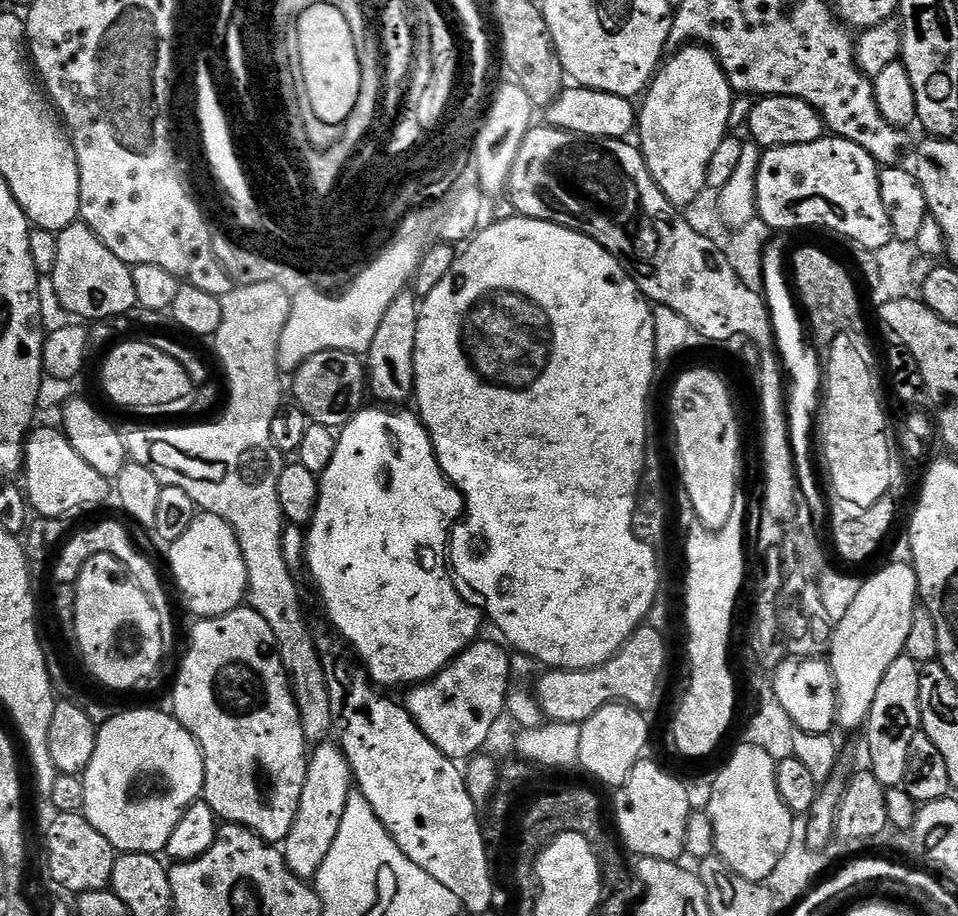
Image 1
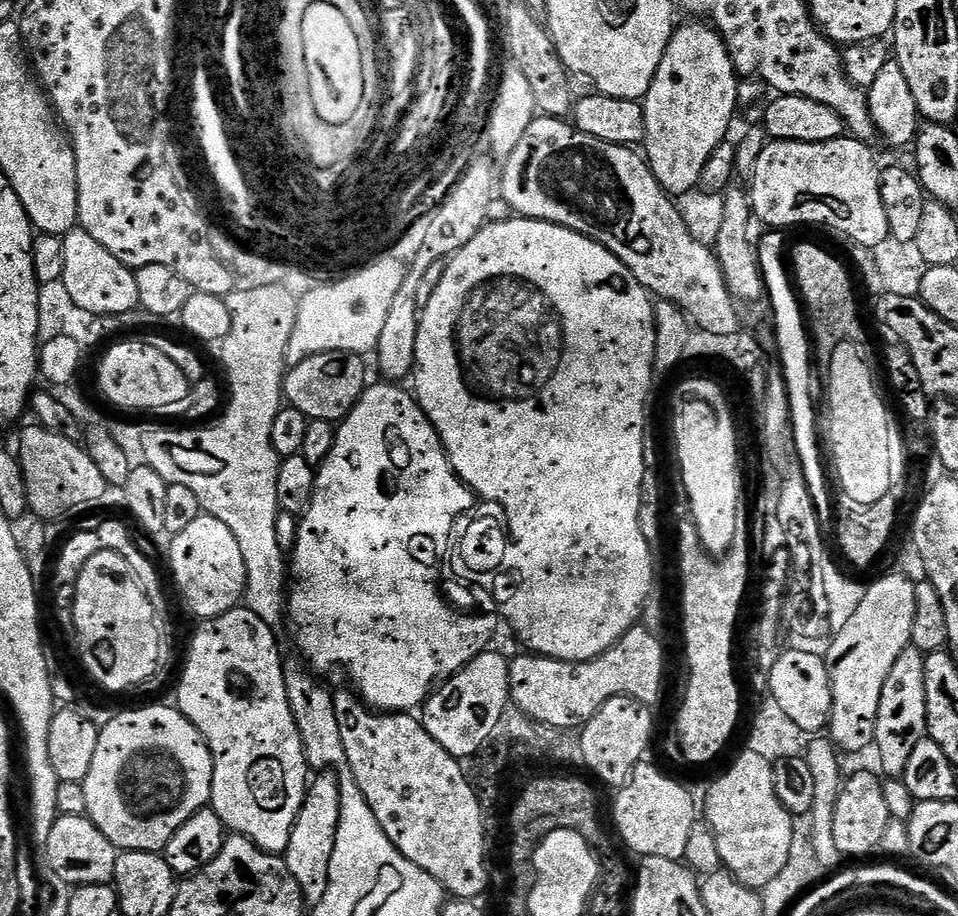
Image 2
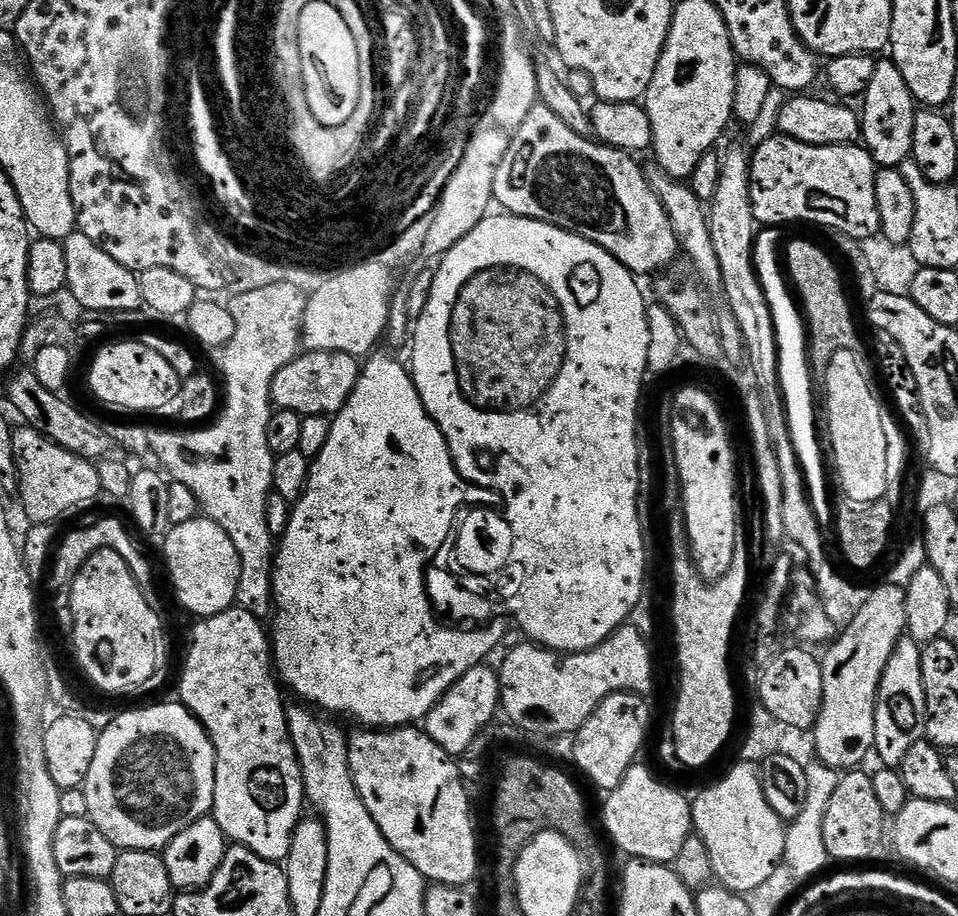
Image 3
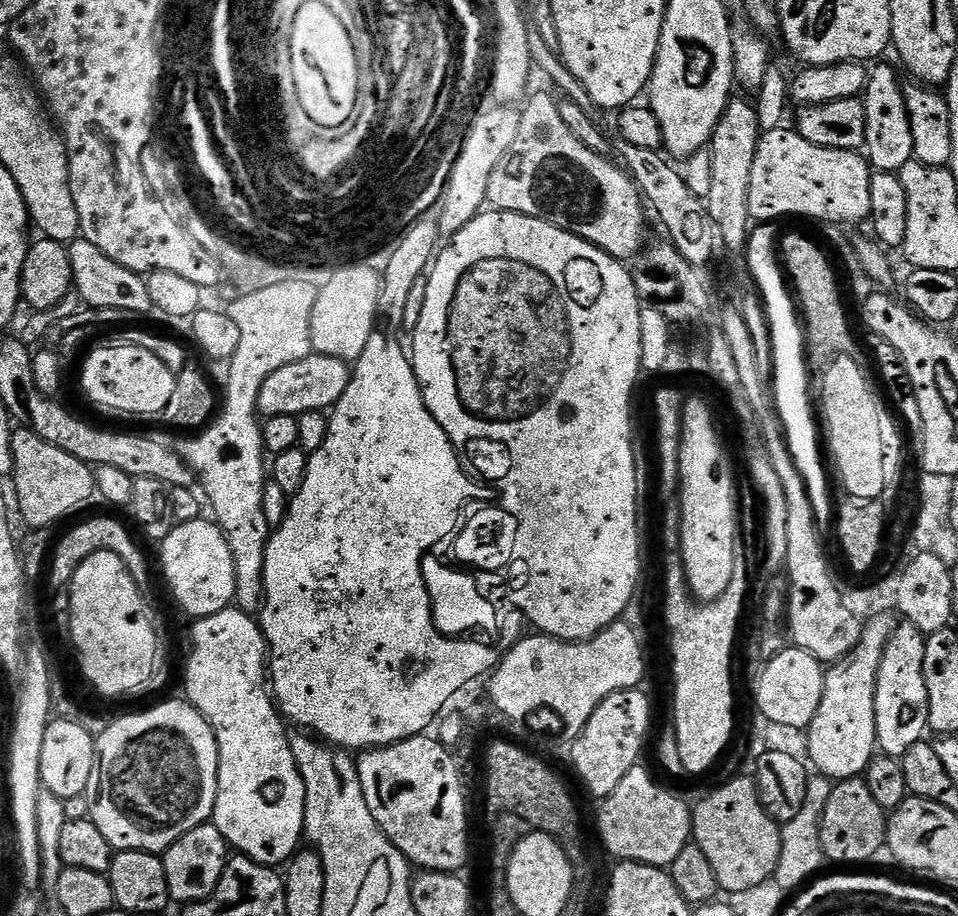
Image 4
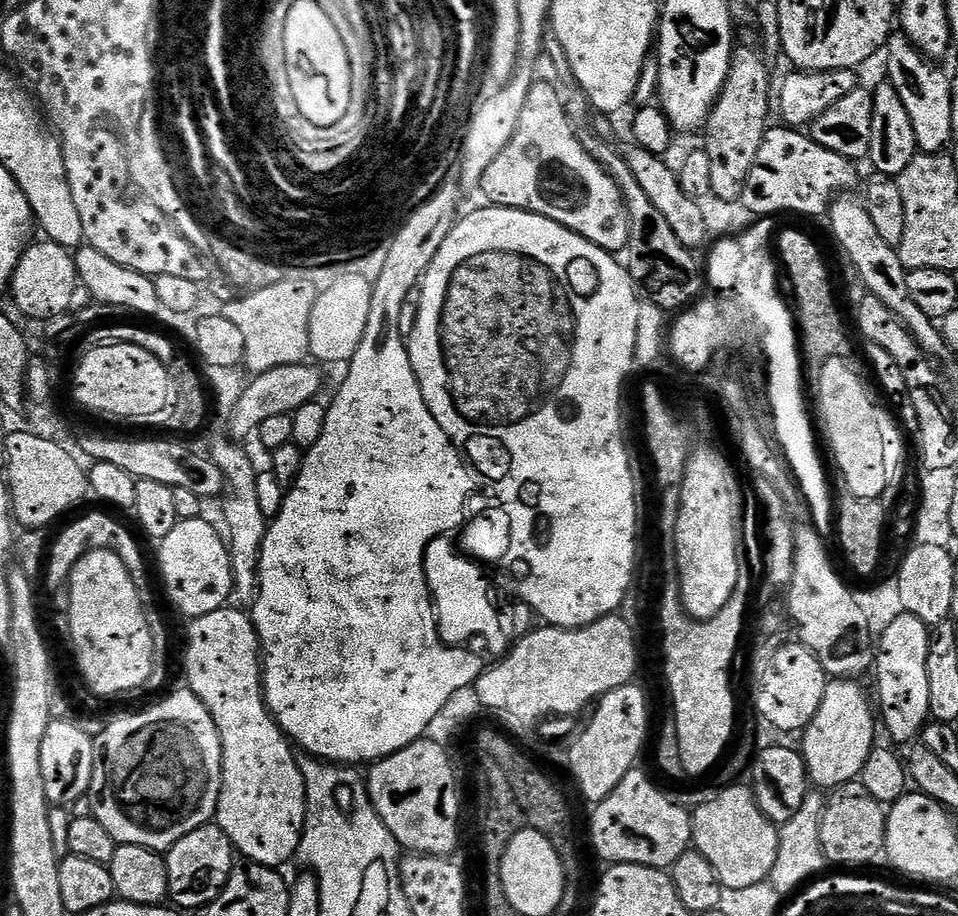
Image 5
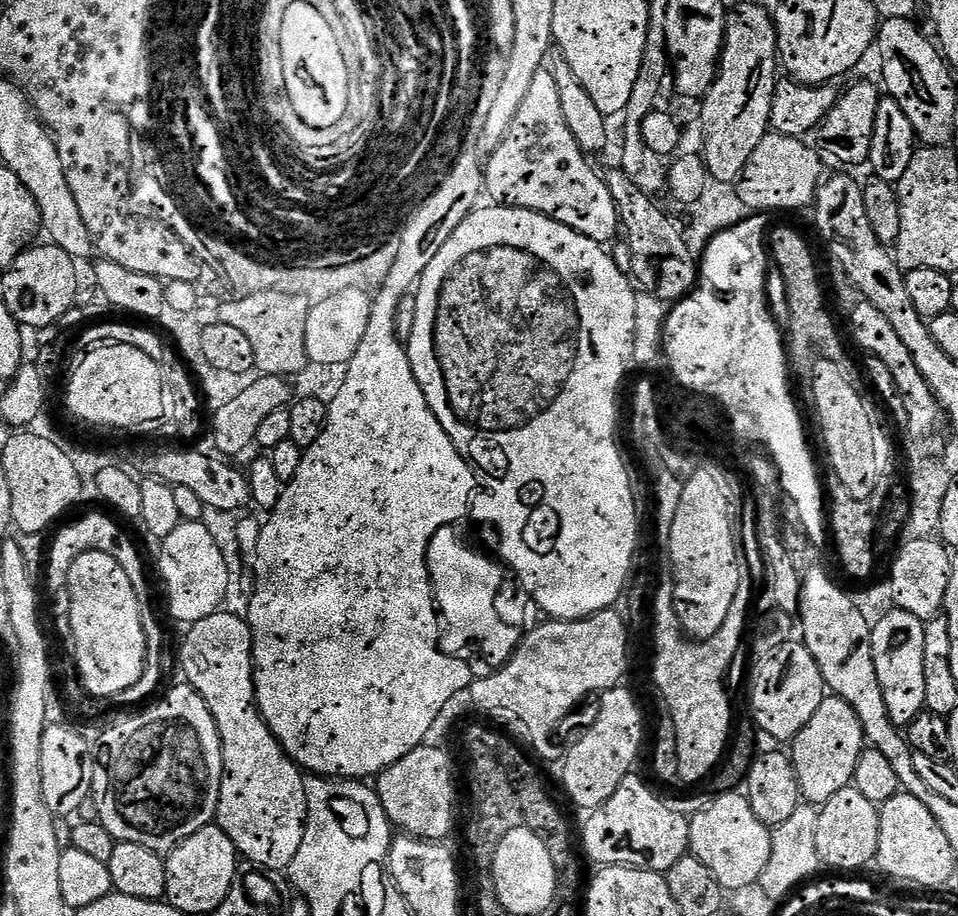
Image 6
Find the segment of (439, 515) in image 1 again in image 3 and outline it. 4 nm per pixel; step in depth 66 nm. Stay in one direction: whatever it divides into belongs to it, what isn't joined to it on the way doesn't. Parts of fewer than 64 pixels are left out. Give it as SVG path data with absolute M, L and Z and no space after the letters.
M372 354L367 357L346 406L342 406L342 410L336 413L330 430L330 438L327 440L326 446L322 446L322 454L318 454L311 461L312 473L308 476L308 485L304 491L304 496L301 500L295 501L286 532L284 536L279 537L278 547L274 552L274 616L276 612L276 625L270 628L270 639L274 653L275 671L285 685L288 683L300 695L297 697L301 701L307 702L328 714L341 712L342 715L357 720L357 725L367 726L369 729L387 730L415 725L431 714L432 707L466 673L481 667L487 661L484 659L503 642L504 635L508 632L509 621L507 619L504 619L505 621L493 619L487 626L473 627L476 628L473 632L467 632L464 629L467 627L464 626L447 628L446 625L440 624L441 617L428 596L426 573L432 564L430 562L436 555L438 555L437 557L441 555L442 549L447 545L465 505L480 504L483 499L489 499L490 491L475 487L460 476L456 463L452 461L452 451L448 449L448 443L442 430L424 408L416 384L412 381L411 371L405 365L403 368L392 356L376 355Z

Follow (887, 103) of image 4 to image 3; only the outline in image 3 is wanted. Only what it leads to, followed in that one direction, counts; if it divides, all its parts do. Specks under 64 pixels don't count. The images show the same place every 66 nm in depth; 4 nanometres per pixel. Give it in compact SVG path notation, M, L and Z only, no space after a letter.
M877 59L874 78L870 78L870 86L862 97L862 144L880 168L899 168L912 155L918 103L894 60L883 59Z

